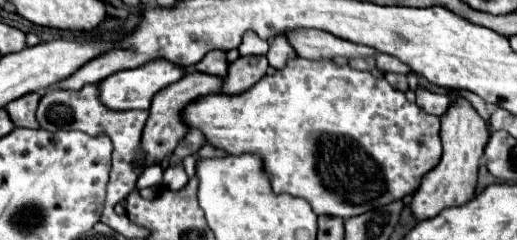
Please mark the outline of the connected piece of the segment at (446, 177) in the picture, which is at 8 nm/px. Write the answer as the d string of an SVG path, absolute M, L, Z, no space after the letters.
M454 97L450 101L450 109L440 117L440 139L442 139L442 157L438 167L434 167L422 179L414 199L412 199L412 213L418 221L438 215L442 209L462 205L474 197L478 163L484 153L484 145L490 137L486 121L478 115L472 103L464 97Z

